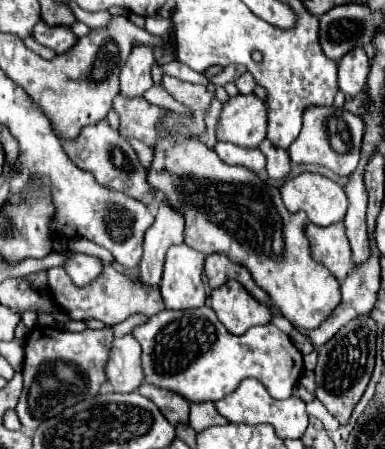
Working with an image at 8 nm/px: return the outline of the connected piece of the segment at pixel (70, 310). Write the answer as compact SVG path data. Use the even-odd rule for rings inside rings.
M72 239L72 241L68 241L68 247L88 251L90 255L102 259L102 275L98 279L94 279L94 283L88 283L86 287L76 287L62 267L48 269L48 291L50 291L52 299L66 311L66 315L70 319L78 319L78 321L100 319L102 323L112 327L112 325L124 321L126 317L130 317L132 313L142 313L142 315L152 317L152 315L156 315L164 309L160 291L152 289L152 287L142 287L140 281L132 281L132 279L120 275L112 267L110 251L106 251L104 247L98 247L98 245L94 245L92 241L86 241L86 239Z

